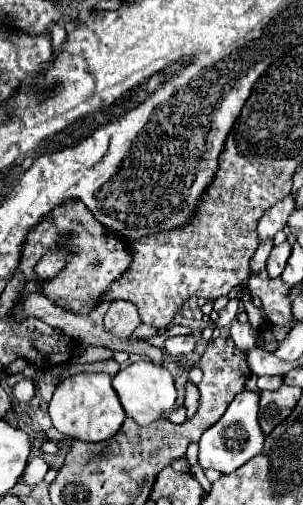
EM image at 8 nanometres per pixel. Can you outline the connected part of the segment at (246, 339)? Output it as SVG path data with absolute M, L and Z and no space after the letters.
M233 320L233 324L231 324L231 338L233 338L233 342L237 344L237 348L241 348L243 352L247 352L247 350L255 348L257 330L255 330L249 322L241 324L241 322Z

